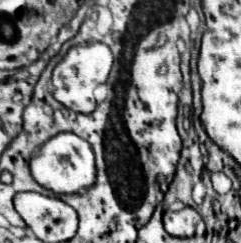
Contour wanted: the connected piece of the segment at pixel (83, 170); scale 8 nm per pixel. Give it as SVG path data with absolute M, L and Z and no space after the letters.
M69 132L57 134L43 144L43 154L31 160L31 174L43 188L55 194L77 194L81 188L89 188L95 184L97 168L95 168L93 150L89 142L79 138L77 134Z

